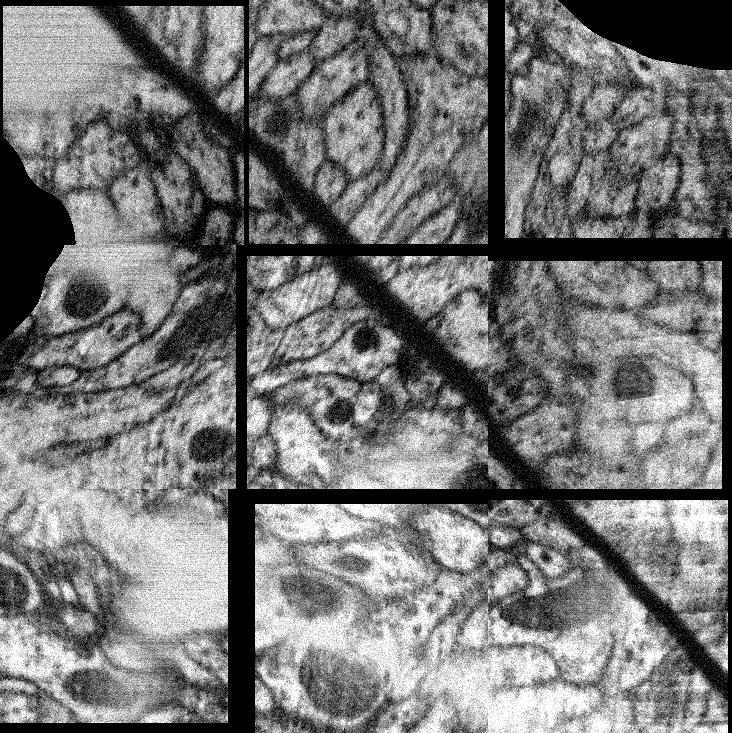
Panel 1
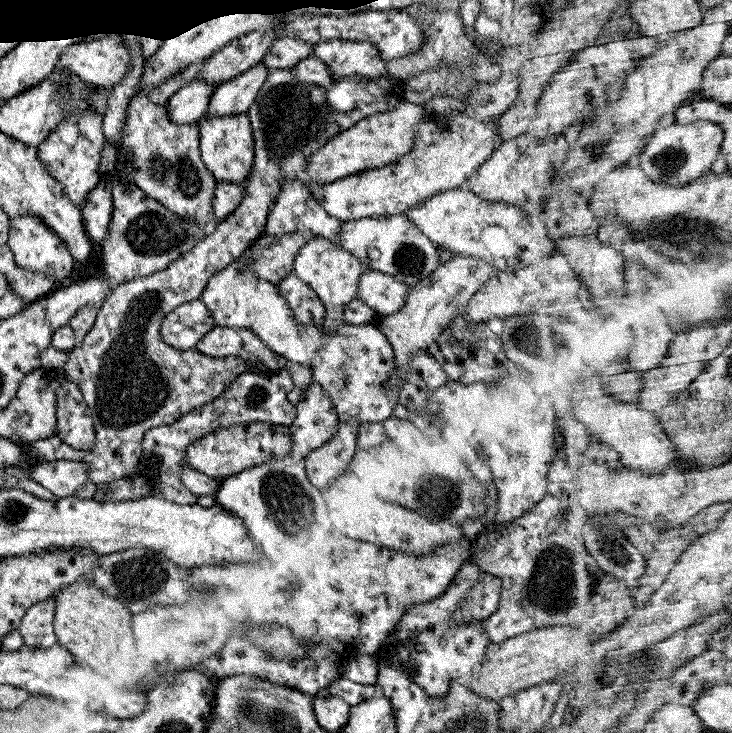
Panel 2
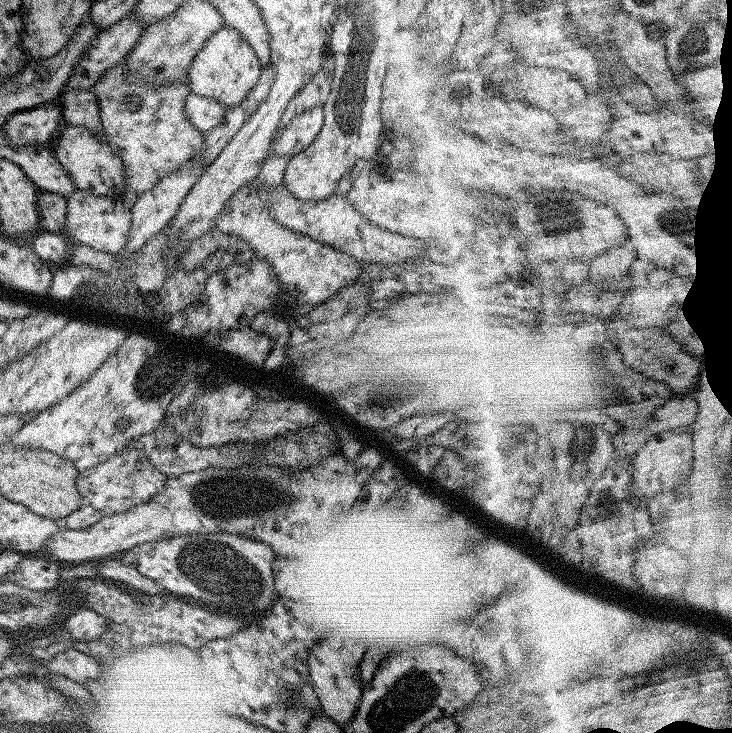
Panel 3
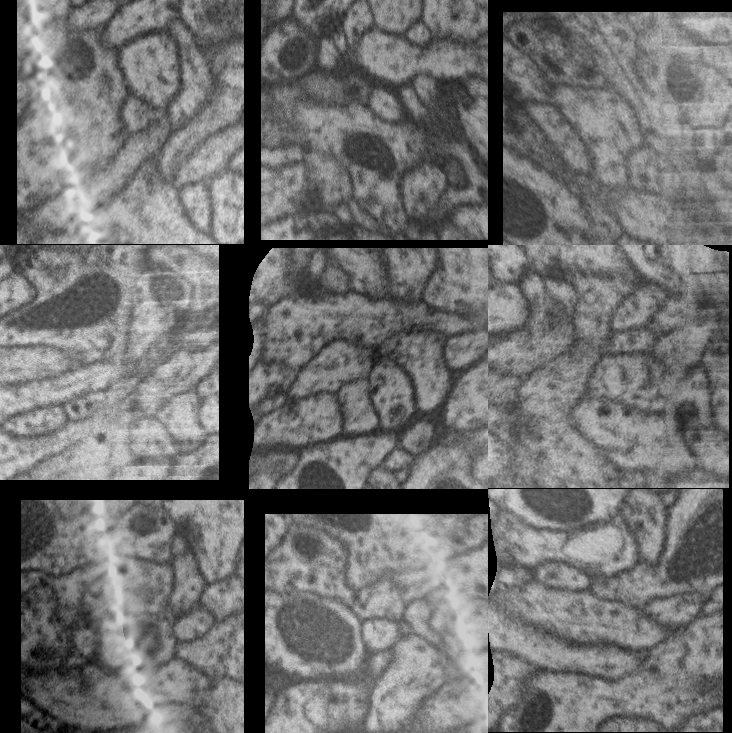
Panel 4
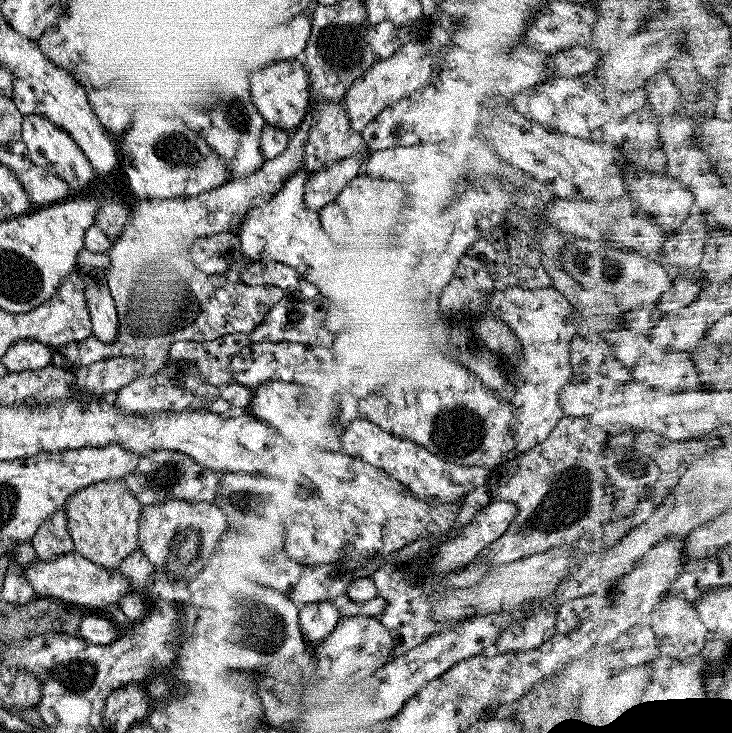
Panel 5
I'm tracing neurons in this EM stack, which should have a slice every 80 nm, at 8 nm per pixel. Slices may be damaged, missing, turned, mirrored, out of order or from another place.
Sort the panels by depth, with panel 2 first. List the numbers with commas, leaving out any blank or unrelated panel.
2, 5, 4, 1, 3

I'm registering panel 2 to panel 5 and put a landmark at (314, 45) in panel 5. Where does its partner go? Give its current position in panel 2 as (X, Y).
(256, 106)

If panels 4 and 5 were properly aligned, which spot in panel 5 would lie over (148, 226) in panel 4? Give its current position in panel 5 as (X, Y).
(290, 244)

